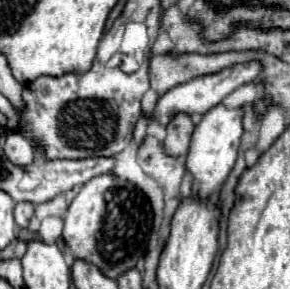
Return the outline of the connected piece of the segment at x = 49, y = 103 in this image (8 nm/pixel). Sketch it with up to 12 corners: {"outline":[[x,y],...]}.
{"outline":[[147,64],[91,70],[23,90],[23,136],[45,160],[117,156],[131,138]]}

